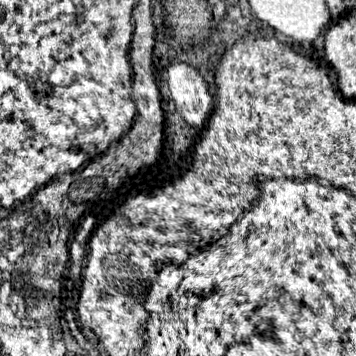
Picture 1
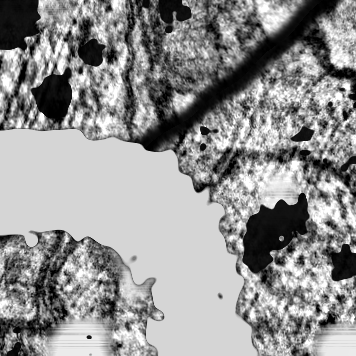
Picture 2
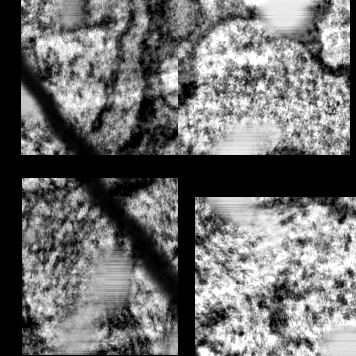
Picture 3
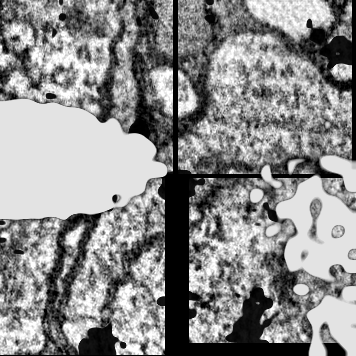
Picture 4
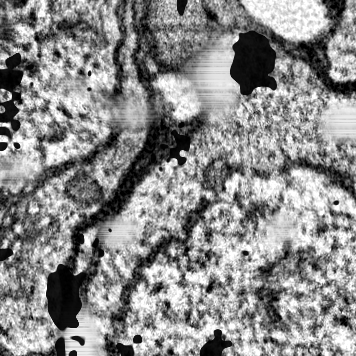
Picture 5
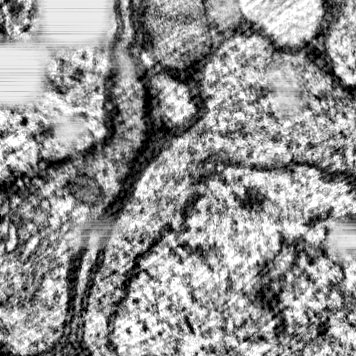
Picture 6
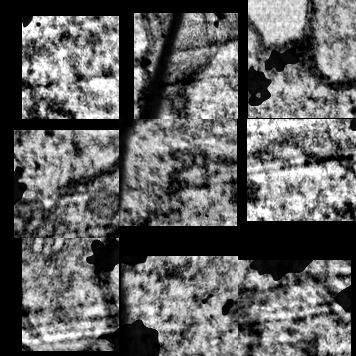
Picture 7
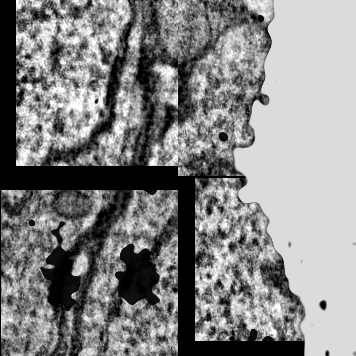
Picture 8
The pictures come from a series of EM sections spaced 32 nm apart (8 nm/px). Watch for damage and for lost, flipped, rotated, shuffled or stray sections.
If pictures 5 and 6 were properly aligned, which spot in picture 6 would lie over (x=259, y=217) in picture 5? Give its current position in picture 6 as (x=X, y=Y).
(x=254, y=206)

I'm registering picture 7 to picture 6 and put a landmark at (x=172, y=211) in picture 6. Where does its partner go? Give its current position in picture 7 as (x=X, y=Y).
(x=157, y=200)

